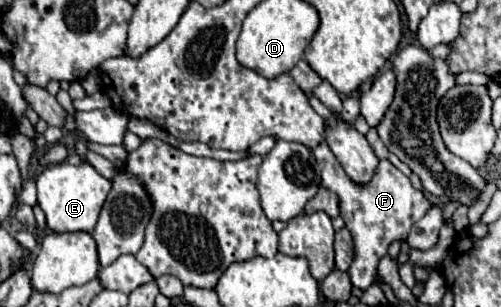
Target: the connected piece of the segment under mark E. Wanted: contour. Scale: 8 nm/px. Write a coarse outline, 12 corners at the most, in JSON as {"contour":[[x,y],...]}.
{"contour":[[87,162],[37,174],[53,232],[91,232],[111,182]]}

